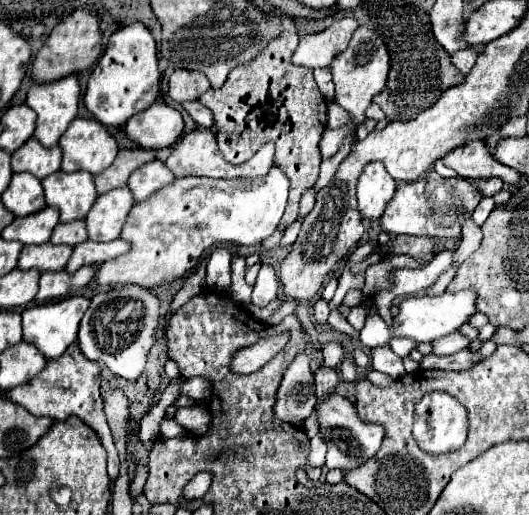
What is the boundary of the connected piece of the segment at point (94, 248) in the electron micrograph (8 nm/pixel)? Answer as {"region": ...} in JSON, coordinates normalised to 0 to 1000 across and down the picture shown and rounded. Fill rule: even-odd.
{"region":[[[221,462],[221,466],[210,466],[210,470],[172,470],[172,466],[153,470],[149,478],[138,482],[138,493],[134,493],[130,513],[127,513],[123,524],[130,532],[138,532],[161,513],[187,517],[206,501],[221,501],[221,497],[236,493],[244,482],[248,478],[233,462]]]}

